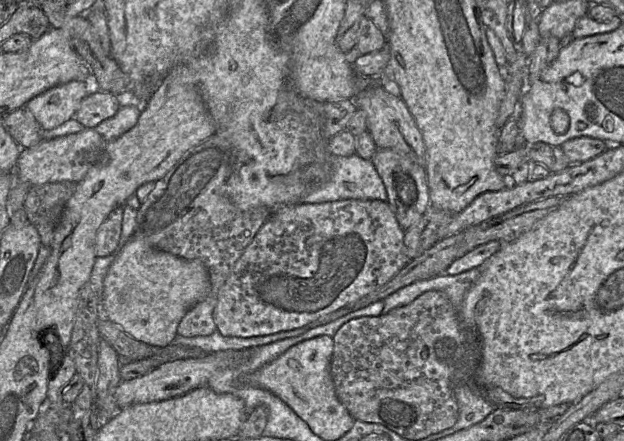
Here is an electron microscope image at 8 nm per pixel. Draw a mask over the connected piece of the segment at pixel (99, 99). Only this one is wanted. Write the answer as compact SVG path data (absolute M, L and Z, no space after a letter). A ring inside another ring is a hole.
M92 88L81 101L74 118L85 128L95 129L102 121L113 117L123 102L121 96Z

